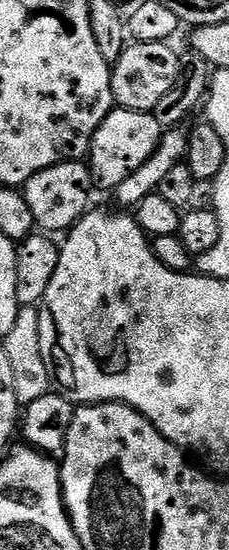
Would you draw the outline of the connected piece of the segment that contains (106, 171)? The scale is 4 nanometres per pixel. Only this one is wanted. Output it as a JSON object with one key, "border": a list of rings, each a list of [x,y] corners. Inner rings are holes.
{"border":[[[114,106],[107,117],[103,117],[99,129],[95,129],[89,142],[87,166],[94,188],[102,187],[109,193],[116,192],[117,187],[123,185],[123,181],[127,181],[127,177],[131,177],[135,169],[140,169],[147,157],[151,157],[151,153],[155,153],[162,134],[163,128],[152,113]]]}

